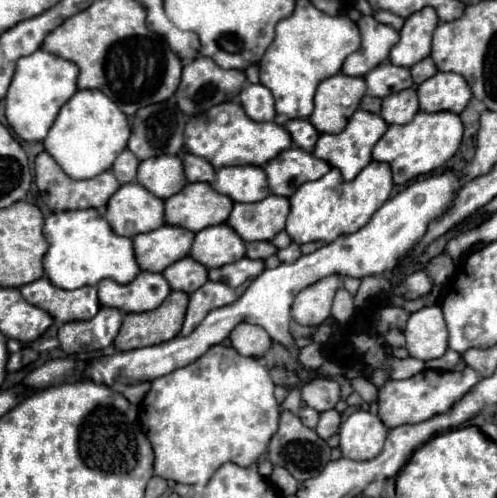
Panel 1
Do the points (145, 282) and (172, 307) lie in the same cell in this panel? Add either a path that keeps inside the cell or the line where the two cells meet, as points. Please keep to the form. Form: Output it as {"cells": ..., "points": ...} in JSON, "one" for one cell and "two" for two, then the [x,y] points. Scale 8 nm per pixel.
{"cells":"two","points":[[124,315],[153,311],[162,305],[173,290]]}

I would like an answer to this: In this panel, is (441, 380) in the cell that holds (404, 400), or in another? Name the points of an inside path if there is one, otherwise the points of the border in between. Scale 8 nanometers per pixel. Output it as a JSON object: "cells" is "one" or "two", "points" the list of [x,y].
{"cells":"one","points":[[416,402],[438,396]]}

